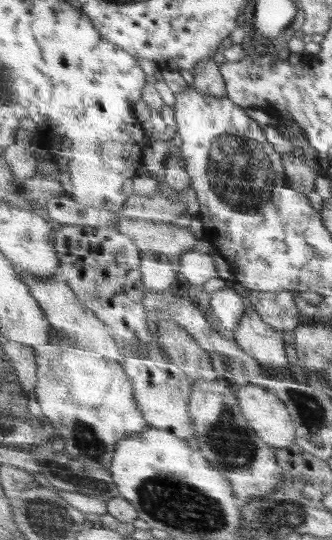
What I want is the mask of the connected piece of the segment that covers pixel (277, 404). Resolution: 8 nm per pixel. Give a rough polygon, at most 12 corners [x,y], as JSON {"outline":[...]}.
{"outline":[[236,388],[244,416],[268,445],[297,443],[293,415],[274,390]]}

